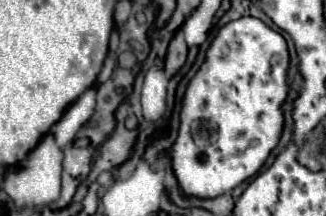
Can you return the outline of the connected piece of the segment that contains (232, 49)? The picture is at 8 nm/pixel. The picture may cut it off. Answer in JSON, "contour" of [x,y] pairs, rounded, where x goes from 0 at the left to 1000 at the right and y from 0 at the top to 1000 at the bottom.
{"contour":[[[739,79],[684,116],[647,190],[629,282],[604,347],[580,375],[549,514],[549,616],[518,681],[531,810],[567,903],[604,921],[653,921],[702,894],[752,829],[776,819],[844,690],[868,597],[862,477],[880,440],[887,245],[862,153],[819,125],[801,88]]]}

